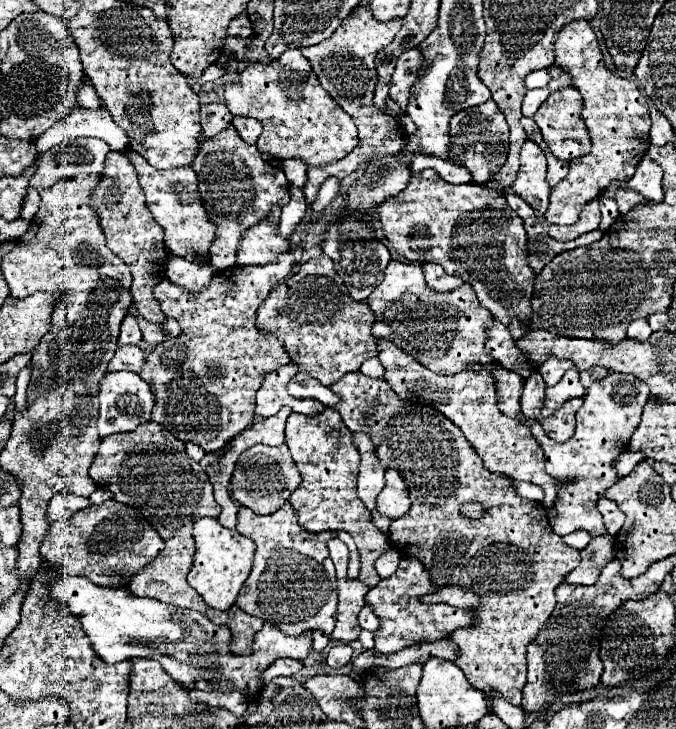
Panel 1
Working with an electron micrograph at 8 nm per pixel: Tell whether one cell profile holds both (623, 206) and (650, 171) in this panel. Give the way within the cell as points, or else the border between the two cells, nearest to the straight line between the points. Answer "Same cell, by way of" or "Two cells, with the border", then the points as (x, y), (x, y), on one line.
Two cells, with the border (615, 198), (616, 192), (620, 188), (629, 188), (639, 192), (647, 201)

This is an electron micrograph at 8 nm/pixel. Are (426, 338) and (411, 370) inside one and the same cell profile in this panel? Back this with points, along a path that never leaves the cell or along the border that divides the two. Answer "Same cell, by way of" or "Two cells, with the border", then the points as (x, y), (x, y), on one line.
Two cells, with the border (375, 339), (394, 342), (406, 354), (420, 362), (422, 366), (438, 374), (452, 375), (465, 370), (470, 364), (489, 364), (493, 361)

